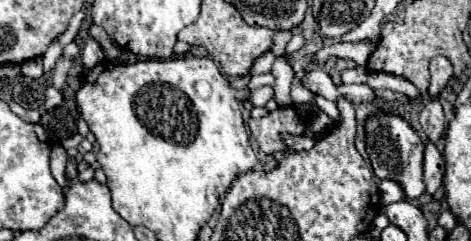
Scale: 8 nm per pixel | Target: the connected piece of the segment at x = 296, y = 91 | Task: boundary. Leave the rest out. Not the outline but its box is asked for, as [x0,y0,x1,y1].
[291,74,315,104]

